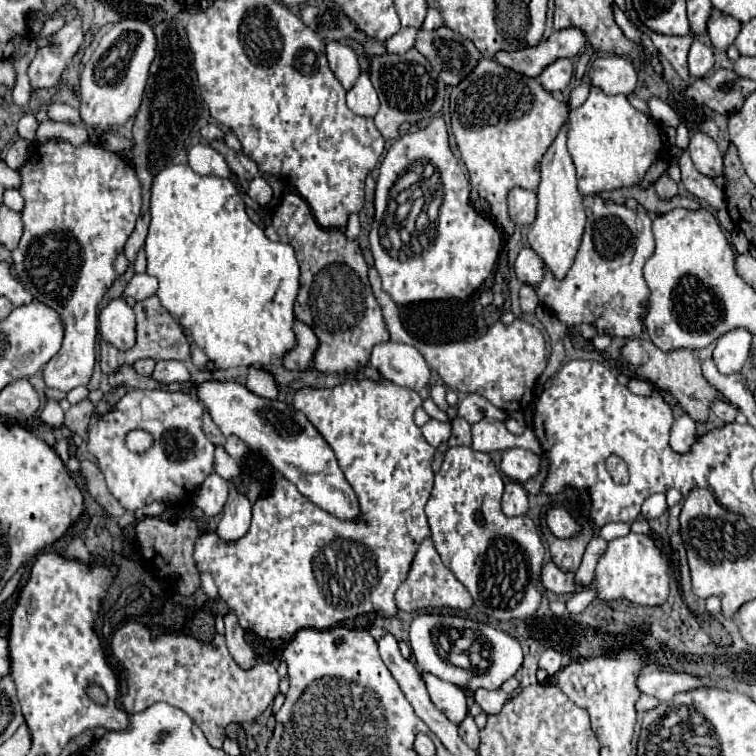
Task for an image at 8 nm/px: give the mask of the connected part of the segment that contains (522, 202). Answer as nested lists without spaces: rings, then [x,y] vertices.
[[[512,189],[508,193],[508,213],[516,227],[532,225],[536,219],[536,193],[528,189]]]

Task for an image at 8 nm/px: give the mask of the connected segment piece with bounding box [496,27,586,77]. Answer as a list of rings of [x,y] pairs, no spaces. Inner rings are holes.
[[[570,27],[554,33],[546,41],[540,41],[536,47],[526,47],[514,53],[500,51],[496,55],[496,61],[526,77],[538,77],[556,59],[574,57],[584,47],[584,43],[586,43],[584,33],[576,27]]]

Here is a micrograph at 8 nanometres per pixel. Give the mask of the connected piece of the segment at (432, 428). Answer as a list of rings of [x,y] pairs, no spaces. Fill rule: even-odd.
[[[430,419],[428,423],[422,425],[422,435],[426,437],[426,441],[432,447],[438,447],[440,443],[444,443],[450,437],[450,421],[438,421],[438,419]]]

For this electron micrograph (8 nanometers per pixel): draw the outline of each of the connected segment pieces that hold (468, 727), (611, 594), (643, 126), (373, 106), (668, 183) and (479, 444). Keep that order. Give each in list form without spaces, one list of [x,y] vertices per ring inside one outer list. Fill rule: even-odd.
[[[468,715],[468,717],[466,717],[462,723],[460,723],[460,735],[462,735],[464,743],[466,743],[470,749],[478,751],[480,737],[478,737],[478,727],[476,727],[476,723],[474,723],[472,715]]]
[[[628,533],[626,537],[608,541],[606,553],[600,557],[596,565],[596,577],[592,581],[598,587],[598,595],[604,601],[612,599],[628,599],[636,605],[662,605],[670,593],[670,575],[672,563],[666,555],[654,545],[648,535]]]
[[[592,87],[588,99],[570,111],[568,125],[568,151],[576,165],[578,191],[594,195],[640,183],[664,147],[660,135],[662,129],[634,109],[626,95],[610,97],[602,89]]]
[[[362,73],[356,81],[356,85],[348,91],[348,107],[360,115],[360,117],[374,117],[378,107],[380,107],[380,101],[378,101],[378,95],[370,83],[370,77],[368,73]]]
[[[662,173],[654,187],[656,187],[656,193],[658,193],[662,199],[670,199],[670,197],[676,195],[676,183],[668,177],[668,173]]]
[[[482,419],[472,425],[472,437],[474,437],[474,449],[492,453],[492,451],[506,451],[512,447],[522,447],[522,449],[532,449],[534,453],[542,453],[540,443],[532,431],[524,433],[520,437],[512,435],[502,421],[496,419]]]

